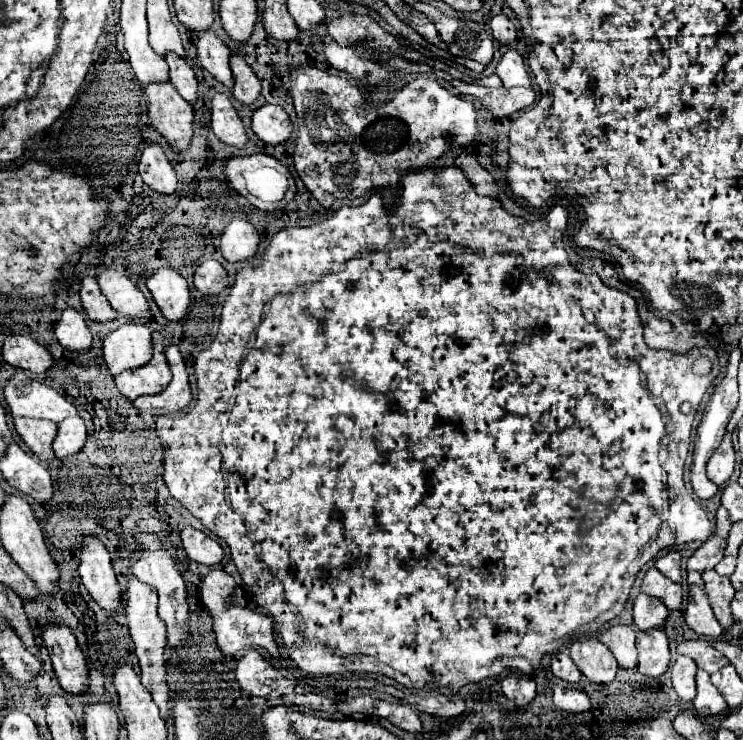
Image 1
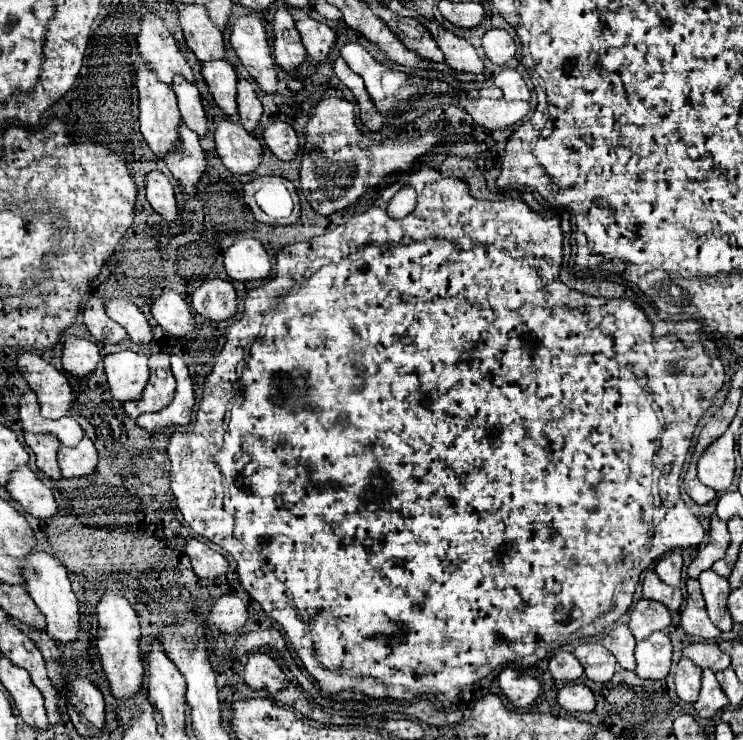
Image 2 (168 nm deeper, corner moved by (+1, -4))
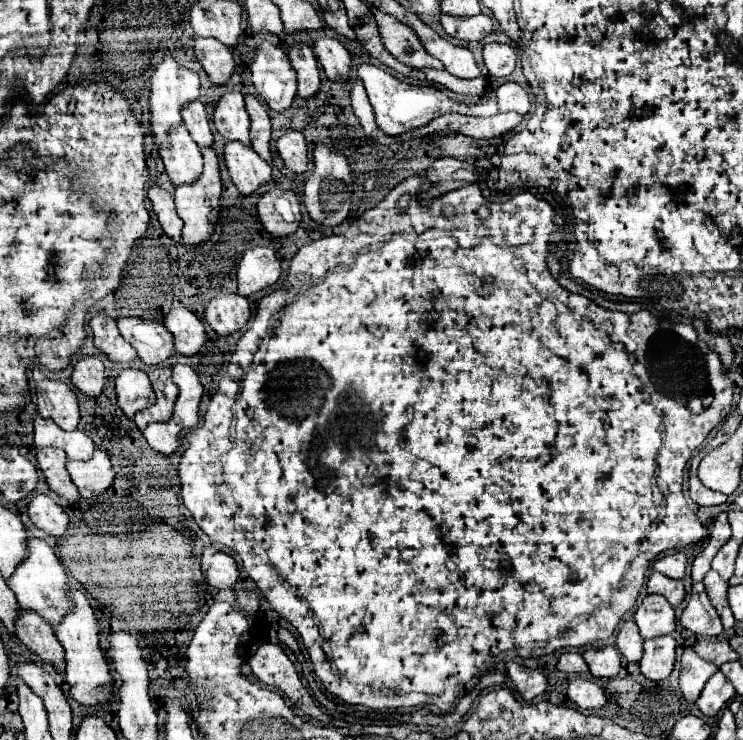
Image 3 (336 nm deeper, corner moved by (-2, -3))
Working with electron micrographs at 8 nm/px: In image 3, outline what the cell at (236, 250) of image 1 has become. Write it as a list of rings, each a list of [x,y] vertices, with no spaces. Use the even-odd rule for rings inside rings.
[[[253,247],[245,251],[237,279],[239,279],[239,293],[249,297],[255,291],[263,291],[265,287],[273,285],[281,277],[281,265],[275,257],[275,251],[269,247]]]

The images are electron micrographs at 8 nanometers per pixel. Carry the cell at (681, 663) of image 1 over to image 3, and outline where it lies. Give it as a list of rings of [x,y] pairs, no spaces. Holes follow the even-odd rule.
[[[691,647],[685,649],[683,659],[681,659],[681,675],[679,675],[679,683],[681,683],[681,693],[689,703],[695,703],[697,697],[701,695],[707,679],[717,671],[717,667],[709,661],[703,661],[699,655],[695,655],[695,651]]]

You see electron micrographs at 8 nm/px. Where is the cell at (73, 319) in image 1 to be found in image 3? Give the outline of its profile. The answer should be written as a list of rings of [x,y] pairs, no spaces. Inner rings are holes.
[[[95,355],[81,357],[73,367],[71,381],[85,395],[93,395],[93,397],[99,395],[101,389],[103,389],[103,379],[105,379],[103,361]]]

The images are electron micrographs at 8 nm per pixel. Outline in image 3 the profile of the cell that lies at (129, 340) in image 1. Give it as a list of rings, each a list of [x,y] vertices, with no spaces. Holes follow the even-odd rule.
[[[125,367],[115,379],[117,401],[123,413],[133,419],[133,415],[151,403],[155,403],[155,393],[149,383],[149,377],[137,367]]]

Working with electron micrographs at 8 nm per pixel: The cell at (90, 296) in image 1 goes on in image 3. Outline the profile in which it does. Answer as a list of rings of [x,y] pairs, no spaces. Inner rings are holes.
[[[95,313],[89,321],[89,327],[93,331],[93,339],[95,339],[95,347],[105,353],[111,361],[117,363],[129,363],[133,359],[137,359],[135,349],[131,347],[131,343],[127,343],[119,329],[117,329],[117,321],[107,315],[107,313]]]

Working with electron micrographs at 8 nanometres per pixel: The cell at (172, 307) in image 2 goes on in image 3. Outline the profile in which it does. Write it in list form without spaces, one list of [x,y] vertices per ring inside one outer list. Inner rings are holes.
[[[185,307],[171,309],[163,317],[163,325],[167,327],[169,333],[173,333],[177,353],[195,355],[201,351],[201,347],[205,343],[205,327],[193,311],[189,311]]]

